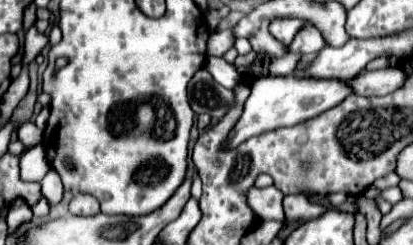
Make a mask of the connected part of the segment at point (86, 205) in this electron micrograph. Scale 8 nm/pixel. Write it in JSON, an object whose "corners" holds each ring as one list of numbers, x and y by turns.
{"corners":[[75,195,69,203,69,211,73,215,97,215,99,213,99,201,93,199,91,195]]}

